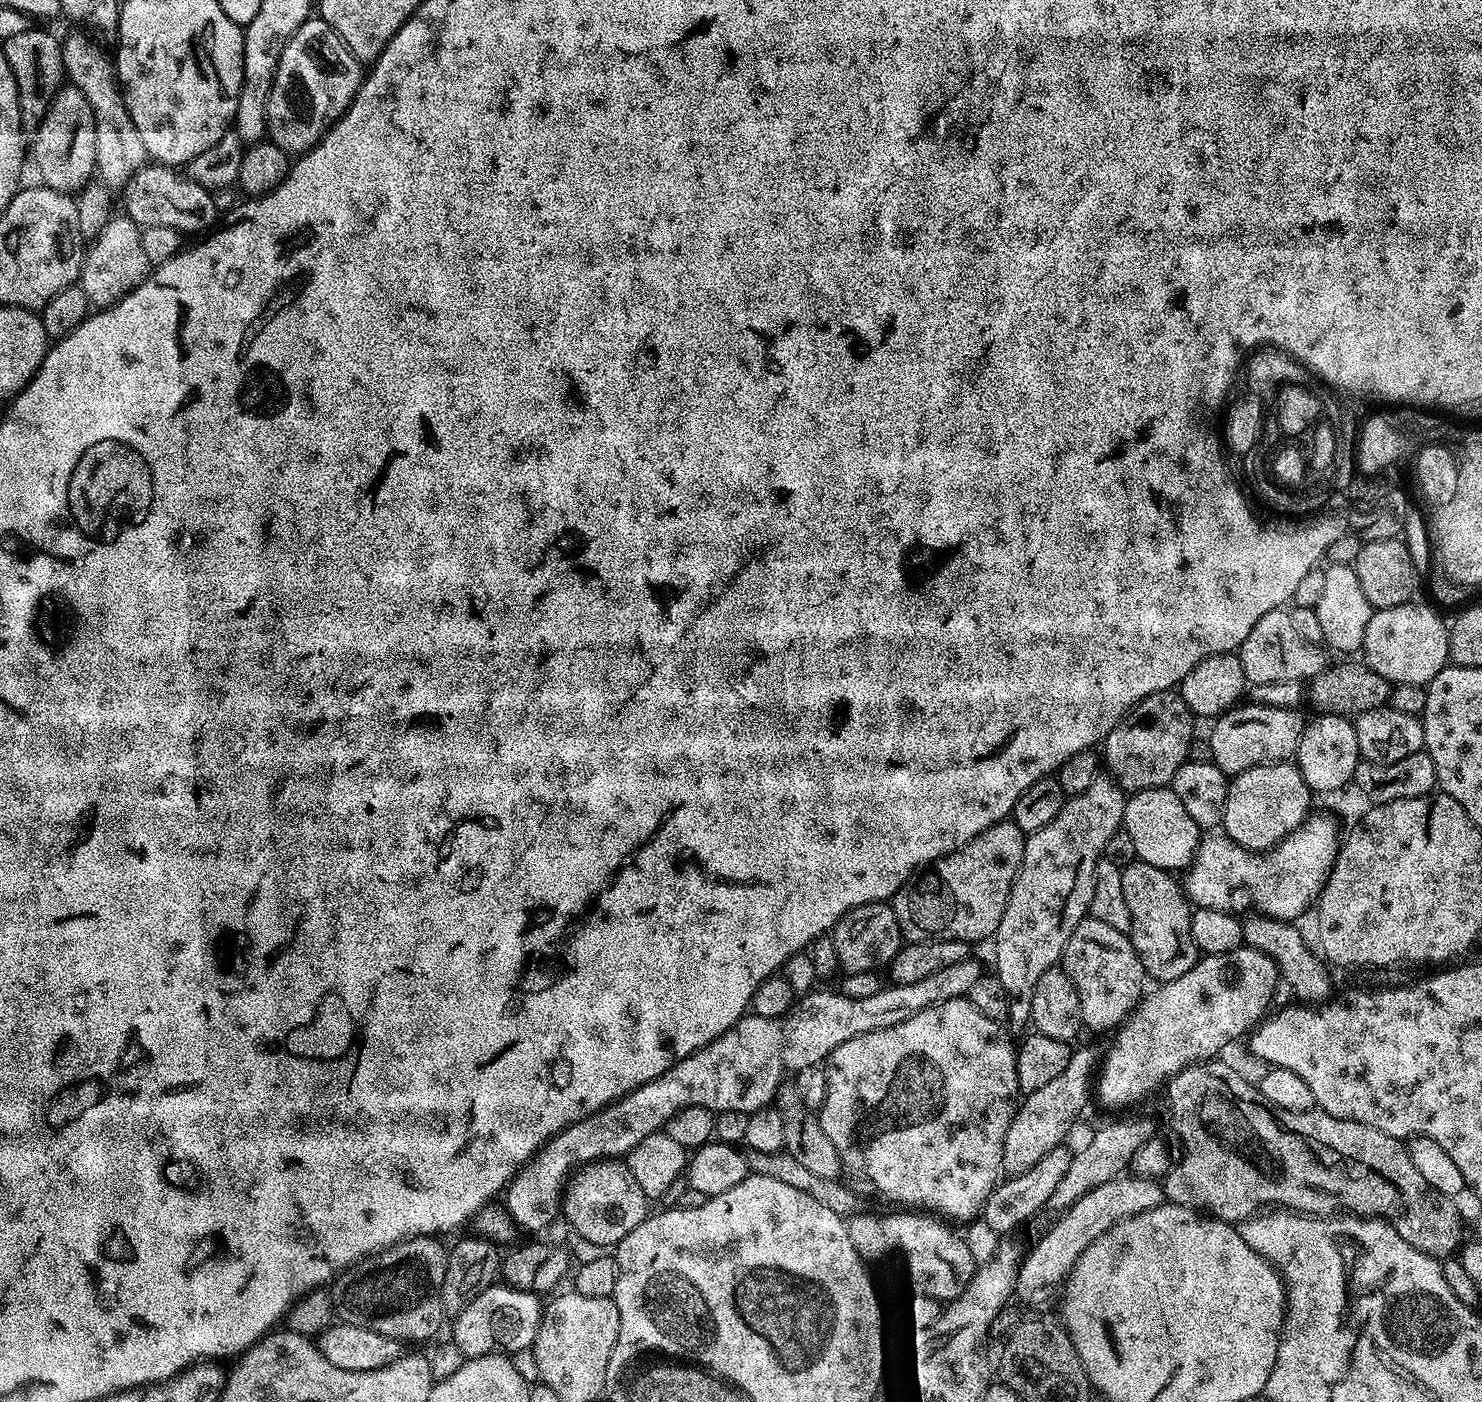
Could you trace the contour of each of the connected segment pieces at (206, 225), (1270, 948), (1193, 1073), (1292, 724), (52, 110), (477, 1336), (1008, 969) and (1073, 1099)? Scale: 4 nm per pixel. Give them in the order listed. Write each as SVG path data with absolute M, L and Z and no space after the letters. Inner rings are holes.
M172 166L139 168L132 175L126 187L122 189L123 211L135 224L144 228L170 226L182 234L188 234L188 232L207 233L218 220L212 192L203 188L201 184L195 184L194 181L189 180L187 175L180 173L179 176L176 172L179 171Z
M1259 914L1253 915L1251 918L1253 920L1245 919L1243 921L1244 944L1249 948L1256 948L1276 963L1283 983L1285 980L1292 987L1293 994L1300 999L1297 1001L1308 1006L1328 1004L1334 996L1334 993L1332 993L1332 980L1328 977L1327 972L1329 969L1326 967L1325 961L1315 951L1312 953L1308 949L1303 934L1296 929L1297 925L1287 920L1270 920L1267 916Z
M1202 1062L1192 1064L1189 1068L1182 1069L1173 1076L1167 1085L1166 1093L1172 1099L1172 1106L1176 1110L1176 1128L1184 1139L1184 1157L1179 1157L1178 1163L1166 1177L1166 1196L1173 1204L1181 1204L1187 1208L1197 1209L1207 1215L1215 1216L1217 1220L1229 1222L1243 1222L1259 1213L1265 1206L1279 1206L1284 1210L1291 1210L1301 1214L1332 1214L1337 1211L1336 1202L1346 1200L1350 1204L1343 1209L1345 1213L1355 1214L1361 1218L1379 1218L1386 1220L1406 1238L1420 1253L1439 1260L1449 1259L1457 1253L1464 1238L1462 1238L1462 1218L1456 1206L1457 1201L1448 1195L1434 1190L1422 1174L1415 1169L1414 1162L1410 1159L1405 1141L1396 1140L1390 1134L1382 1134L1382 1130L1374 1130L1374 1126L1366 1126L1362 1122L1334 1118L1330 1114L1319 1110L1301 1113L1294 1110L1282 1110L1282 1106L1274 1106L1274 1102L1266 1099L1255 1083L1252 1084L1244 1076L1239 1076L1230 1065L1222 1062L1212 1062L1212 1072L1216 1076L1224 1076L1228 1080L1228 1088L1236 1092L1236 1100L1226 1094L1222 1082L1214 1076L1202 1074ZM1304 1120L1304 1128L1299 1128L1294 1122ZM1272 1122L1278 1122L1282 1130L1278 1130ZM1312 1136L1316 1140L1324 1140L1324 1144L1332 1144L1332 1148L1340 1148L1340 1152L1348 1152L1348 1156L1356 1156L1356 1160L1368 1160L1372 1168L1380 1168L1384 1176L1392 1176L1400 1188L1404 1188L1402 1198L1394 1188L1386 1186L1378 1178L1360 1178L1358 1182L1358 1196L1330 1196L1326 1190L1338 1190L1340 1182L1328 1170L1324 1170L1312 1154Z
M1244 703L1229 708L1223 716L1215 717L1213 724L1216 725L1213 726L1212 733L1207 733L1206 736L1210 742L1212 763L1228 773L1229 777L1254 766L1291 761L1298 750L1298 742L1306 723L1305 717L1299 716L1299 711L1290 708Z
M71 86L61 87L52 104L46 110L46 118L34 130L30 140L30 160L40 171L43 187L69 194L87 188L96 170L94 154L94 114L86 94Z
M493 1286L482 1290L463 1310L455 1313L452 1324L452 1339L466 1358L511 1354L531 1349L536 1341L542 1300L535 1292L519 1292L517 1288Z
M1101 772L1095 776L1089 789L1065 801L1054 821L1047 823L1042 830L1029 833L1025 839L1022 866L1012 883L1006 910L1002 914L1002 922L998 922L998 930L994 937L996 943L994 975L1002 982L1008 995L1009 1025L1026 1029L1029 1027L1034 1006L1034 986L1038 986L1038 978L1042 978L1046 970L1055 968L1061 963L1066 942L1070 942L1070 934L1074 934L1078 922L1082 922L1089 915L1088 907L1094 898L1094 870L1103 857L1106 842L1121 829L1124 823L1127 797L1127 793L1109 773Z
M1077 1047L1072 1053L1068 1068L1062 1070L1062 1074L1058 1074L1058 1078L1054 1078L1054 1082L1050 1082L1047 1086L1042 1086L1042 1090L1034 1090L1023 1097L1017 1114L1012 1119L1010 1130L1006 1134L1004 1153L1002 1154L1004 1172L1009 1177L1021 1176L1026 1174L1026 1170L1034 1170L1034 1166L1038 1166L1038 1162L1042 1162L1042 1158L1046 1158L1046 1154L1050 1154L1050 1150L1061 1147L1067 1141L1064 1139L1067 1138L1068 1131L1072 1128L1072 1123L1079 1118L1080 1111L1088 1104L1088 1092L1090 1096L1090 1085L1093 1080L1094 1064L1092 1068L1092 1056L1086 1049Z

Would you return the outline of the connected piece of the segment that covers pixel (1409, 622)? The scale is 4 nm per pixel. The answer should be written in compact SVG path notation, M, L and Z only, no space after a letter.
M1409 602L1402 606L1375 609L1366 626L1362 660L1392 686L1398 684L1427 686L1449 663L1449 625L1446 620L1444 624L1443 618L1438 614L1440 612L1431 603L1428 603L1429 605L1416 603Z

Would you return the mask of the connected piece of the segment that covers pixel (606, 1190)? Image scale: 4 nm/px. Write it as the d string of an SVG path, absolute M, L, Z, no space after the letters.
M605 1158L579 1165L563 1186L562 1216L588 1244L615 1246L648 1215L650 1201L642 1194L638 1182L634 1182L634 1174L630 1174L623 1159Z

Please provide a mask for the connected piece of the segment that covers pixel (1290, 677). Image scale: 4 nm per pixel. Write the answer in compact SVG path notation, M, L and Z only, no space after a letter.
M1277 610L1270 614L1262 614L1258 622L1254 622L1254 630L1246 634L1246 642L1238 650L1244 679L1249 685L1265 684L1266 682L1301 682L1311 681L1326 667L1325 649L1319 644L1306 642L1298 630L1294 630L1294 622L1290 622L1288 612Z

